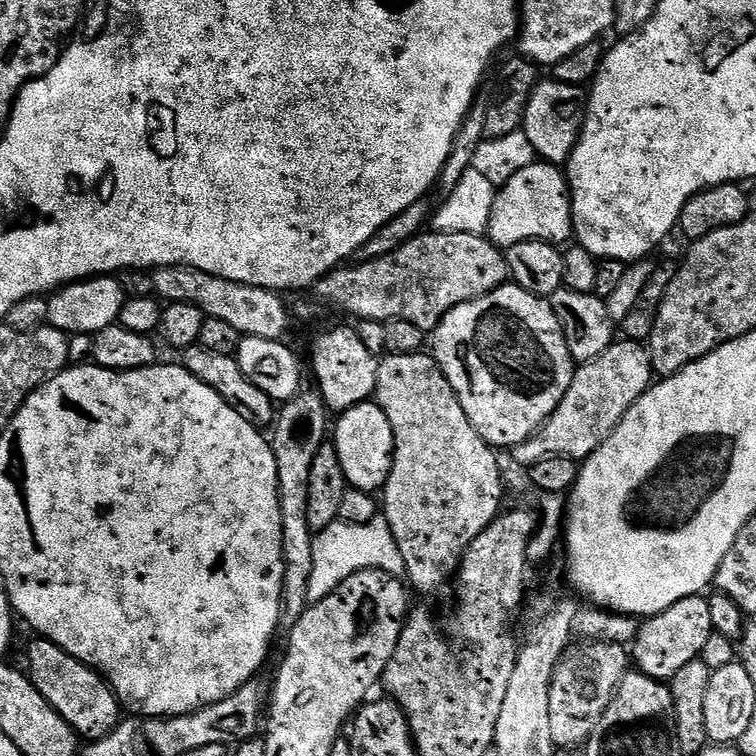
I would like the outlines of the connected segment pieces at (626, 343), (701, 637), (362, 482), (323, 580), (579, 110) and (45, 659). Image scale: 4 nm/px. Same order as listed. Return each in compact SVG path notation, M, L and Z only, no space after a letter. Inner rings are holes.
M627 338L617 339L598 358L583 361L573 371L570 390L566 390L562 402L558 402L551 418L529 440L523 440L516 445L514 455L517 462L531 466L549 456L570 456L577 462L587 460L595 454L600 443L619 426L620 419L630 410L630 406L634 406L634 402L638 402L638 398L649 388L653 380L654 373L647 347Z
M700 594L687 596L641 623L640 632L631 645L630 656L639 671L655 680L670 682L686 662L697 659L704 652L711 633L712 619L707 599Z
M375 402L353 404L339 413L334 424L334 443L338 450L338 462L346 474L349 485L358 490L376 494L383 489L392 469L392 459L396 453L394 430L390 430L390 418ZM336 436L336 437L335 437Z
M383 518L371 520L368 524L346 524L337 522L326 530L315 533L312 541L314 546L314 571L308 583L309 605L322 602L322 598L330 595L346 578L358 574L362 570L380 568L392 576L405 575L402 550L398 550L398 542L388 521Z
M551 78L541 79L537 83L534 94L530 94L530 102L526 106L522 130L526 138L530 138L530 146L534 146L541 161L557 166L567 165L570 154L580 140L580 131L584 129L585 111L584 88L570 86L566 82L558 82Z
M36 638L28 648L28 668L32 682L42 698L85 741L101 740L116 729L122 719L122 705L111 684L97 669L83 664L52 640Z

